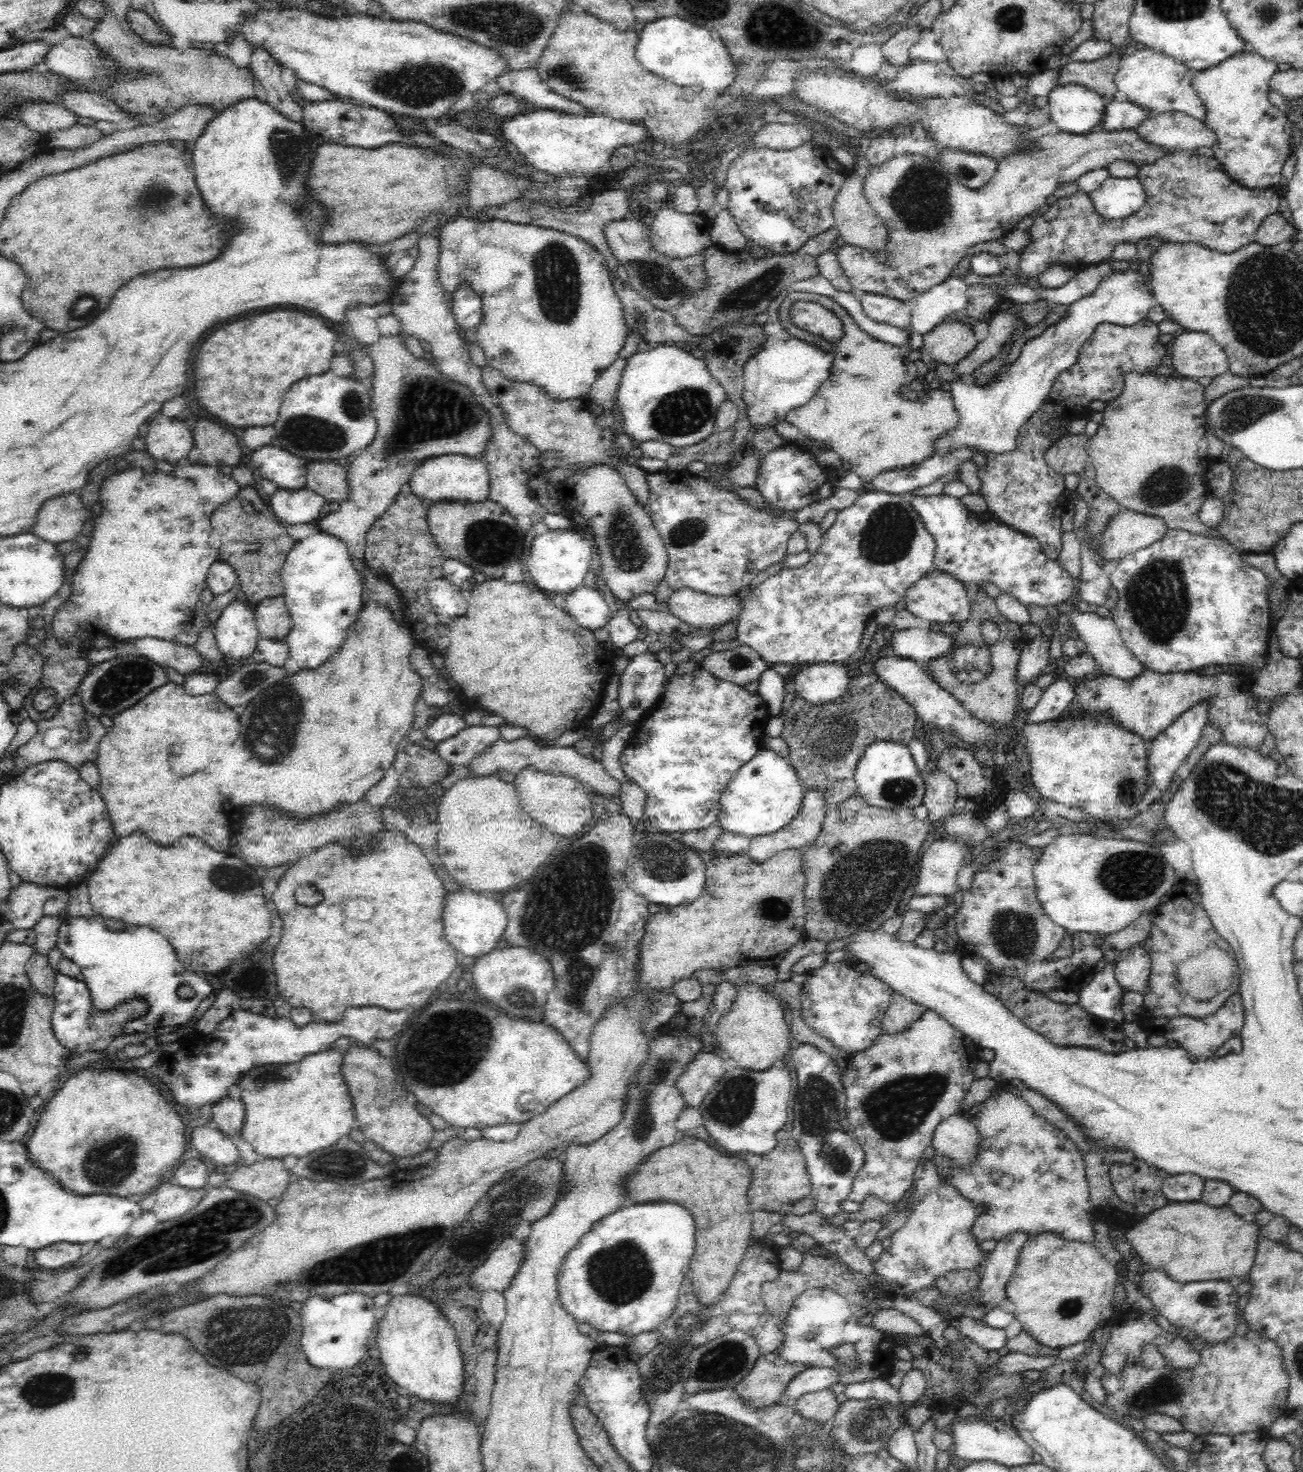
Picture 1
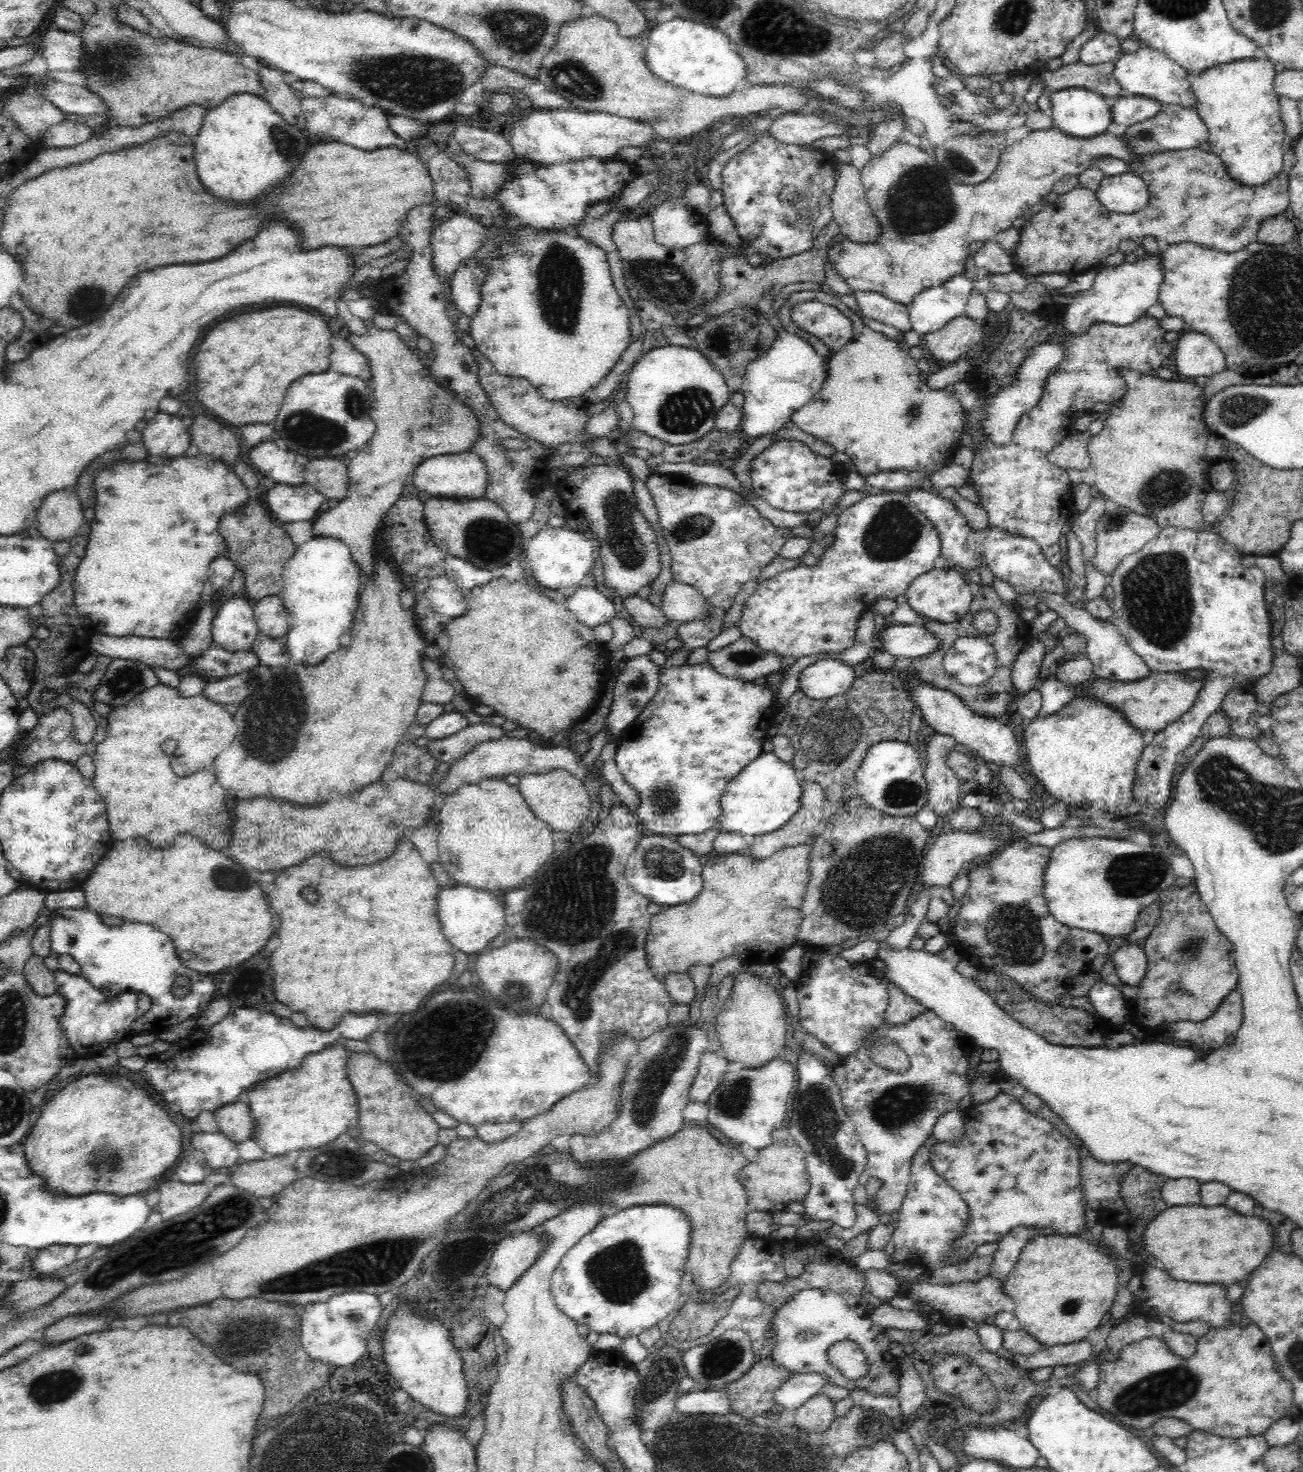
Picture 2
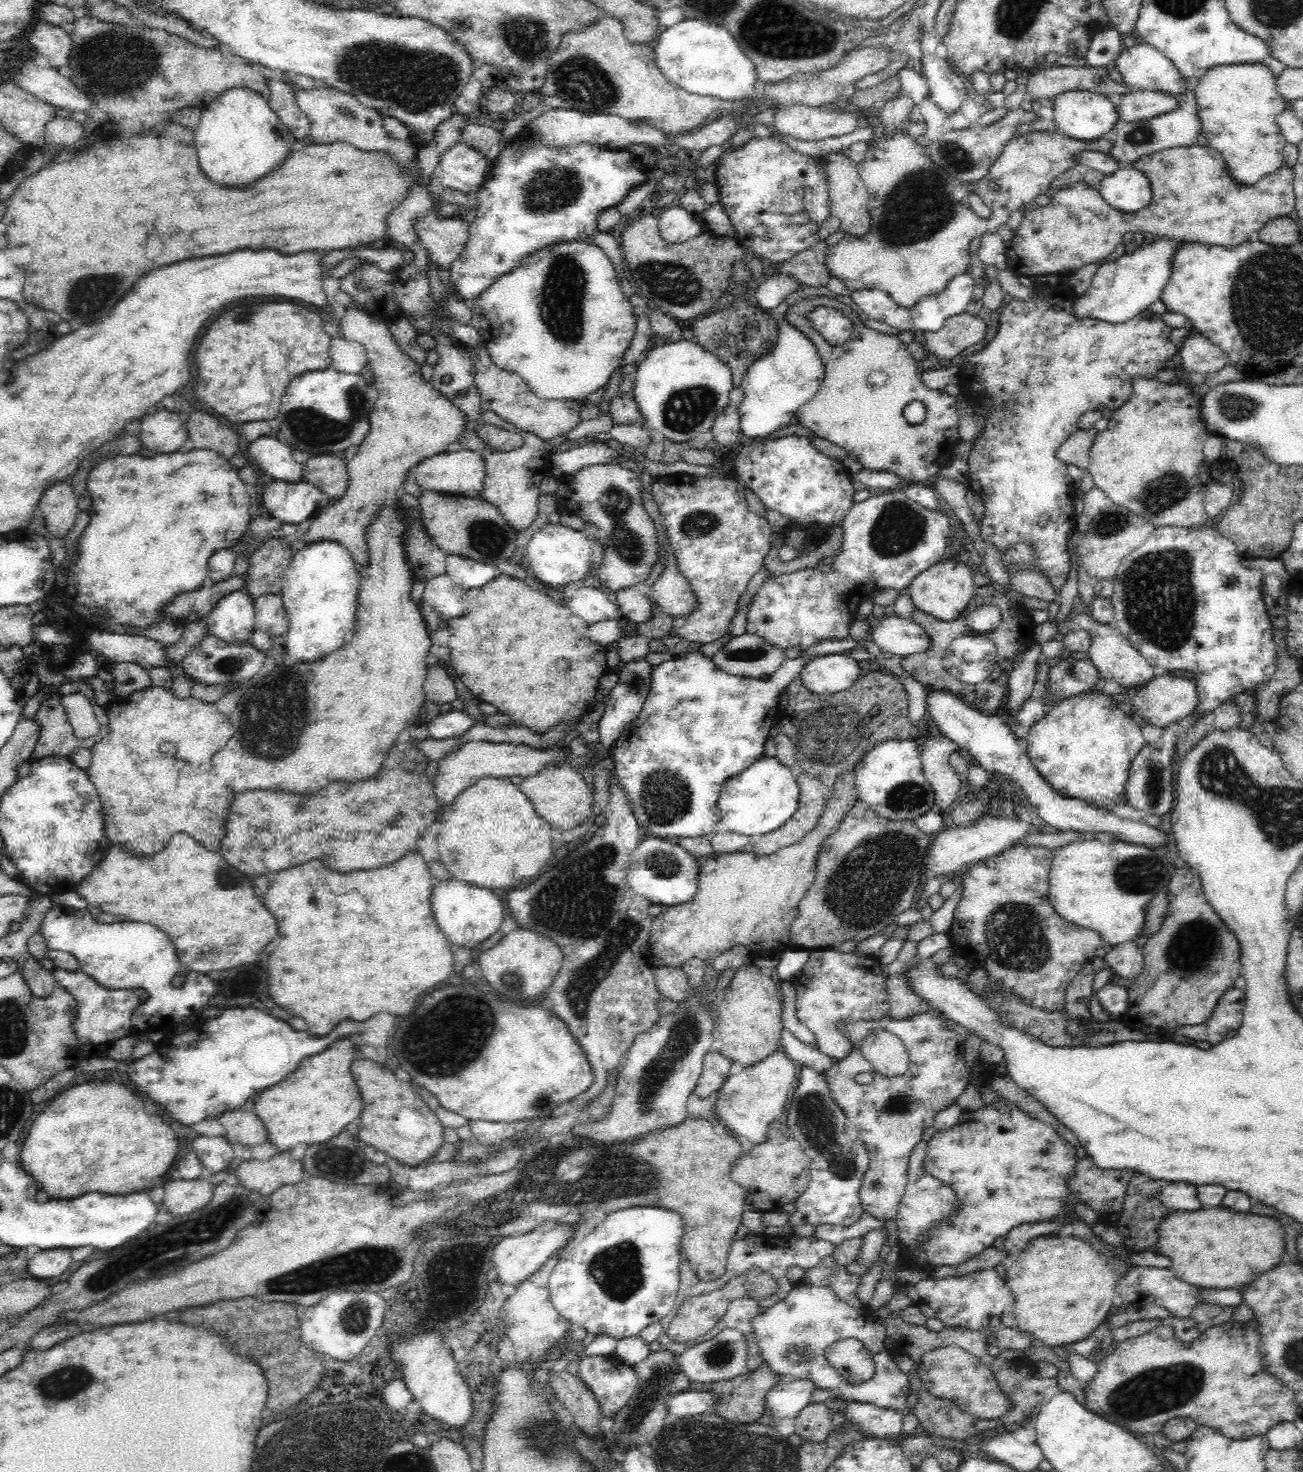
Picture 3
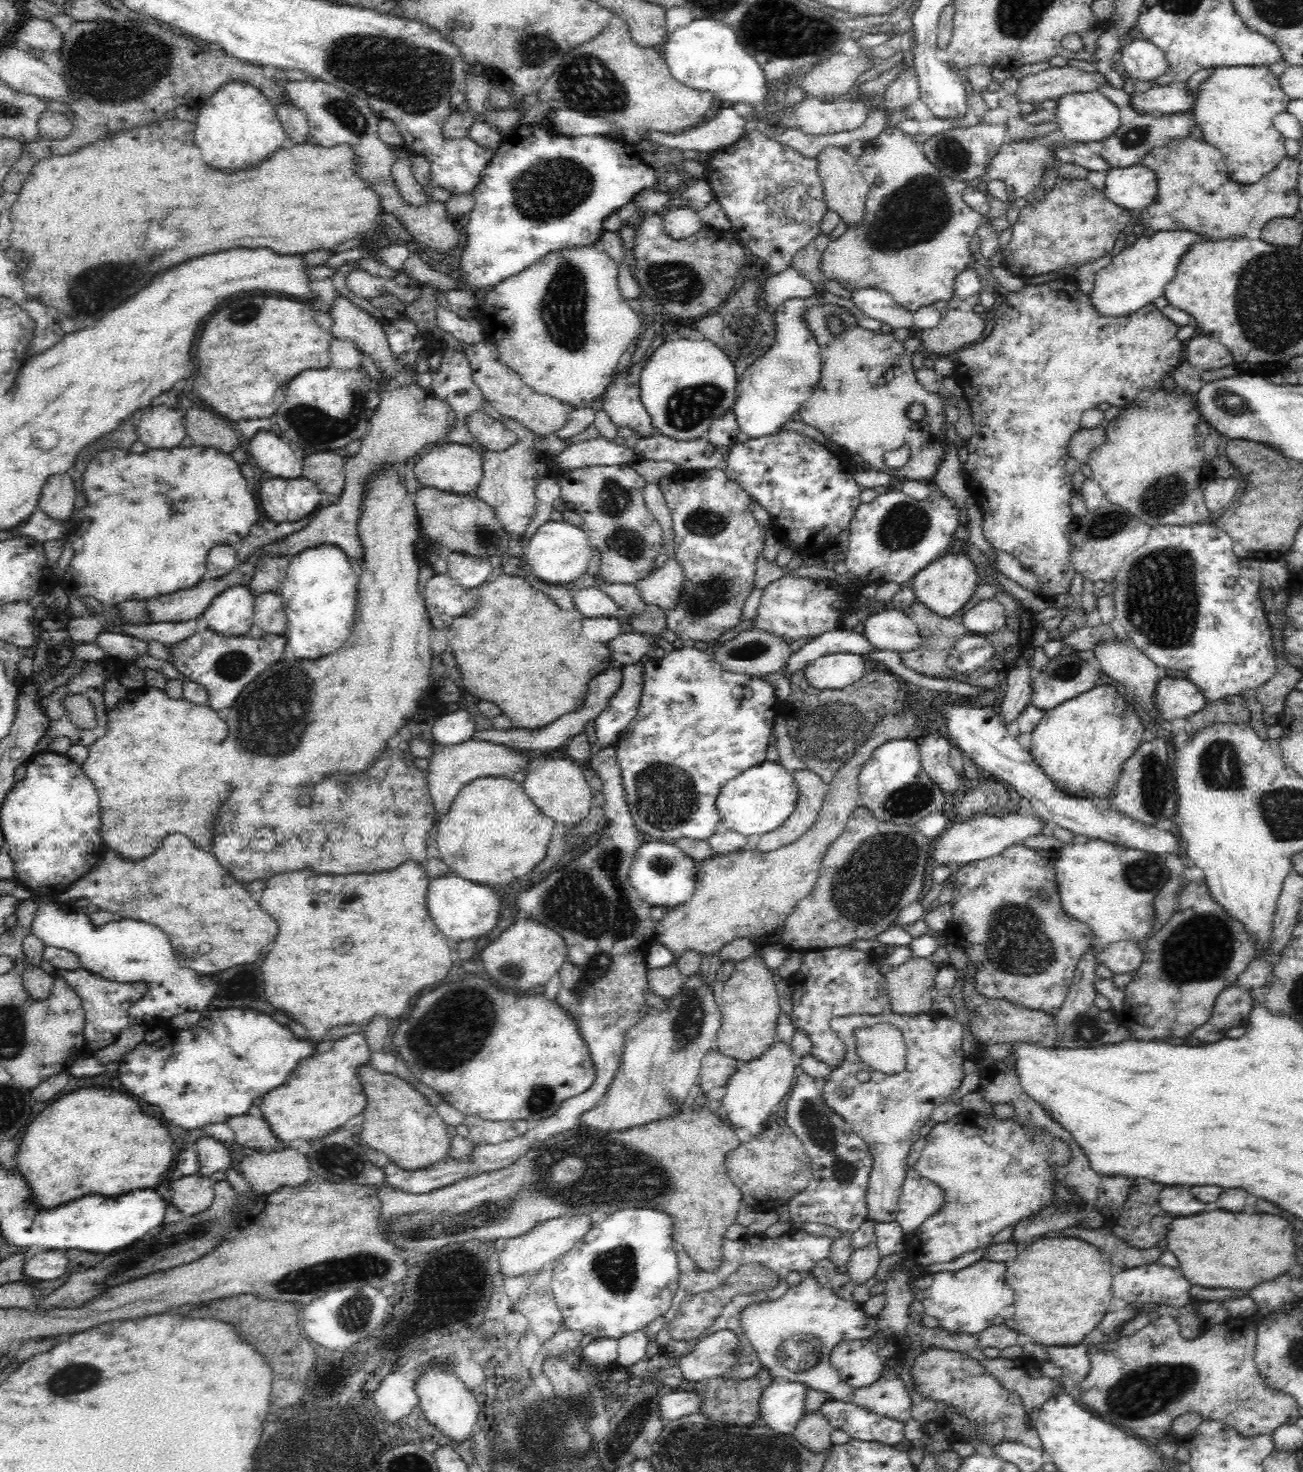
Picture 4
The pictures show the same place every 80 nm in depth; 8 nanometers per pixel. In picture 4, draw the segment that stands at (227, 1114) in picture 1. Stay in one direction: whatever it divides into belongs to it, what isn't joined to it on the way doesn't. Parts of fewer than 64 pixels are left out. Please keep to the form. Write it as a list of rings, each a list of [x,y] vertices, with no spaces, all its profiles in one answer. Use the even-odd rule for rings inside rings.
[[[250,1114],[230,1116],[224,1123],[234,1132],[233,1142],[249,1151],[256,1148],[272,1148],[279,1143],[270,1130],[270,1125],[260,1116]]]

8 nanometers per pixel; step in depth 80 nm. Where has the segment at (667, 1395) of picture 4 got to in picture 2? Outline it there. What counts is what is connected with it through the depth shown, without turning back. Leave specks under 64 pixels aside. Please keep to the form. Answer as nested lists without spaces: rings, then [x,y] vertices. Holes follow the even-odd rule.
[[[726,1390],[690,1391],[676,1400],[676,1412],[681,1414],[734,1415]]]

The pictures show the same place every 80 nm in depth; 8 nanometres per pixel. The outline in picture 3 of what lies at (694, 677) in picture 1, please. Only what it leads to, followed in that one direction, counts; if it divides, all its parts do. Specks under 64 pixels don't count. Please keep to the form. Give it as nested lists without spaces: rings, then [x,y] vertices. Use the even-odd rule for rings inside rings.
[[[852,637],[841,641],[832,641],[832,639],[820,641],[817,645],[802,652],[799,658],[786,659],[782,663],[782,666],[774,674],[769,676],[768,682],[762,682],[761,679],[753,679],[752,677],[732,676],[731,673],[725,673],[716,667],[714,662],[710,662],[710,658],[702,656],[700,651],[690,652],[684,658],[674,658],[674,660],[668,660],[668,662],[656,666],[652,670],[650,689],[641,714],[626,725],[626,730],[622,732],[620,738],[610,748],[611,757],[615,764],[615,774],[618,777],[617,780],[619,780],[622,788],[626,792],[627,798],[630,800],[630,805],[638,824],[660,838],[670,838],[671,836],[692,838],[712,834],[721,816],[718,799],[724,783],[733,776],[739,775],[745,768],[748,768],[748,766],[754,764],[764,756],[764,743],[770,737],[770,730],[774,728],[775,722],[779,720],[778,698],[780,698],[782,689],[786,688],[795,676],[799,676],[800,670],[810,661],[810,658],[824,656],[825,654],[838,654],[838,652],[844,652],[844,650],[852,650],[854,646],[856,646],[856,643]]]

